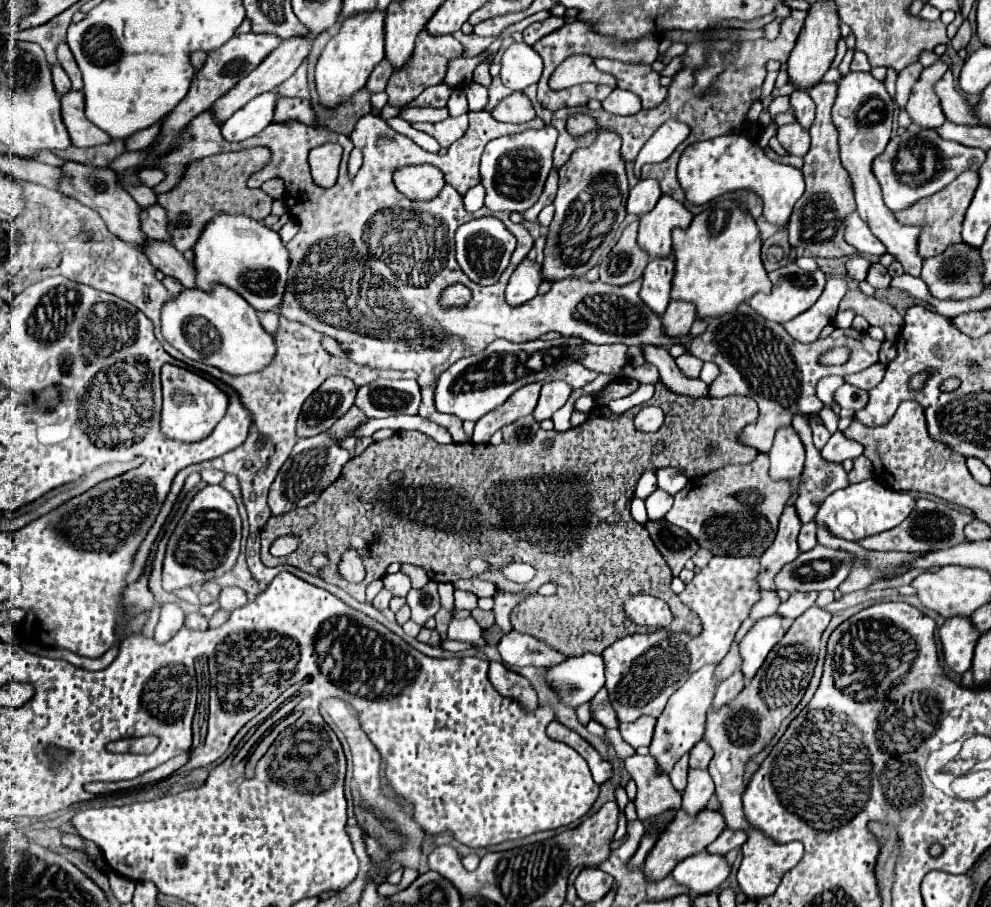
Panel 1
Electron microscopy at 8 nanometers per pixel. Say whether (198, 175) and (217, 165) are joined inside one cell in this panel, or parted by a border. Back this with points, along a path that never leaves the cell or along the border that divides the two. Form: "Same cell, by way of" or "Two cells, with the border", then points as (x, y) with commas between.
Same cell, by way of (198, 172)

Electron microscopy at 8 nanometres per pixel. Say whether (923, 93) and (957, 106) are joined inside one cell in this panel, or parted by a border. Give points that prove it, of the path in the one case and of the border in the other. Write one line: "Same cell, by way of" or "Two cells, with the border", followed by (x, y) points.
Two cells, with the border (948, 120), (941, 107), (940, 99), (934, 92), (934, 86), (950, 70)

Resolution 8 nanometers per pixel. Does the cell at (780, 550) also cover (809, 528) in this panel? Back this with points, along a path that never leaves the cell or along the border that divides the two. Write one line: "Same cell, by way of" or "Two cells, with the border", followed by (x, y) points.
Two cells, with the border (800, 552), (798, 546), (798, 536), (802, 524)

